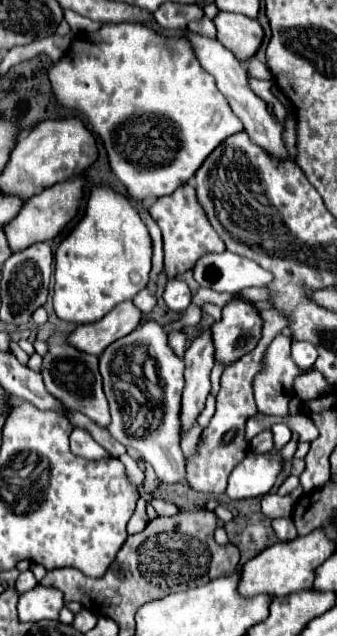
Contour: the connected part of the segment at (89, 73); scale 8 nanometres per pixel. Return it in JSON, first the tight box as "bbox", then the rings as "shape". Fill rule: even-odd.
{"bbox":[47,22,243,246],"shape":[[[105,22],[95,32],[77,38],[71,48],[49,66],[47,70],[53,96],[59,106],[81,112],[89,126],[99,134],[107,150],[109,166],[119,182],[125,186],[129,198],[133,200],[137,212],[147,224],[153,246],[161,244],[161,230],[143,206],[145,198],[159,198],[173,194],[183,186],[203,164],[203,160],[231,134],[243,130],[241,120],[233,114],[225,96],[217,90],[211,74],[201,70],[197,56],[193,54],[193,44],[187,36],[169,36],[163,30],[153,30],[151,26],[137,22]],[[99,106],[111,106],[111,122],[99,112]]]}

